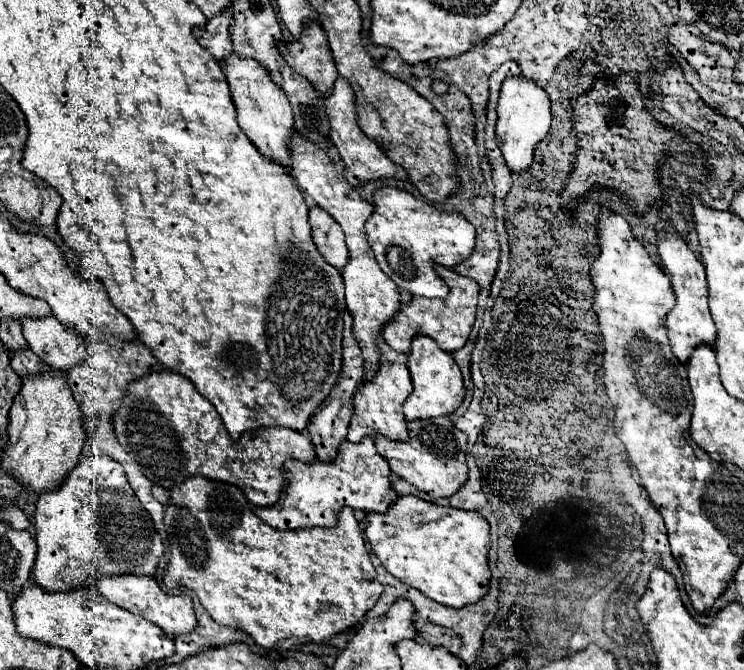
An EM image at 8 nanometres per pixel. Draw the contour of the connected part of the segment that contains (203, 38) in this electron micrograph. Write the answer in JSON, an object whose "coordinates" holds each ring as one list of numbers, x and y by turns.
{"coordinates":[[220,11,220,15,212,17,204,29,196,29,198,43,218,61,224,63,232,55,230,47,230,27,234,25,234,17,230,11]]}

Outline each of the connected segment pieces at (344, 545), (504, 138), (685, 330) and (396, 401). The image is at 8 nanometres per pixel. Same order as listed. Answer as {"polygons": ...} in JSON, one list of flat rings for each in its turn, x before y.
{"polygons":[[[190,477,180,487,174,487,170,493,172,493,172,503,164,505,164,509,166,509,164,525,166,525,166,533,170,537,170,563,166,567,164,585,168,589,186,587,186,589,194,591,198,595,200,603,204,605,204,609,210,613,210,617,216,623,220,623,224,627,246,631,254,639,254,643,260,645,262,649,272,649,276,643,280,643,288,637,307,637,298,639,305,640,304,643,322,643,329,640,330,637,338,635,338,633,346,633,350,627,354,627,376,605,378,597,384,591,384,587,376,579,376,571,374,571,374,565,372,565,370,555,366,551,366,543,364,543,360,523,356,521,352,509,344,509,338,515,338,527,334,527,334,529,312,527,312,529,300,529,300,531,276,531,276,529,268,527,266,523,260,523,260,519,256,519,256,515,252,515,252,511,248,507,248,501,244,499,244,493,238,487,232,487,228,483,216,483,216,481,202,479,202,477]],[[524,75,506,77,498,99,496,139,510,171,524,171,530,167,534,159,534,149,546,137,550,129,550,121,552,121,552,113,550,113,548,93,534,79,528,79]],[[658,223,656,227,658,253,662,257,664,269,670,273,670,281,672,281,674,295,676,295,676,307,666,317,666,327,668,327,668,339,670,339,672,353,676,355,676,359,680,359,680,363,688,363,688,359,692,357,698,345,714,347,716,327,712,323,710,309,708,309,708,283,706,283,704,265,696,259,696,255,688,249,688,245,678,233,672,233,666,229,668,229,668,223]],[[382,363,380,371,372,381,366,381,354,395,354,417,348,431,348,441,360,443,362,437,370,435,384,435,390,441,408,441,406,419,402,413,402,403,412,393,412,381,408,375,406,365,400,363]]]}

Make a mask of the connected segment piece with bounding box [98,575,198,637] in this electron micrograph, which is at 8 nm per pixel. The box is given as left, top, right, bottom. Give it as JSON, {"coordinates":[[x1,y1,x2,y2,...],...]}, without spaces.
{"coordinates":[[128,575,128,577,104,577,98,581,98,591,102,597,106,597,110,603,132,611,152,623,156,623,166,635,170,637,178,637,178,635,188,635,196,629,198,621,192,609,192,599,188,595,178,595,172,597,168,593,164,593,156,579,148,579,148,577,136,577,136,575]]}

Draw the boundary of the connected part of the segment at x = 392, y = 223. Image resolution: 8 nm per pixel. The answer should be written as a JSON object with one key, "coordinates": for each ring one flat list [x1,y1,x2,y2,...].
{"coordinates":[[396,187,380,189,374,199,376,205,372,217,366,221,366,235,382,271,400,289,408,291,414,297,444,299,450,289,446,283,442,283,440,275,434,271,434,265,452,269,472,255,476,245,476,231,472,223,460,219,456,213,438,211,426,201,420,201]]}

